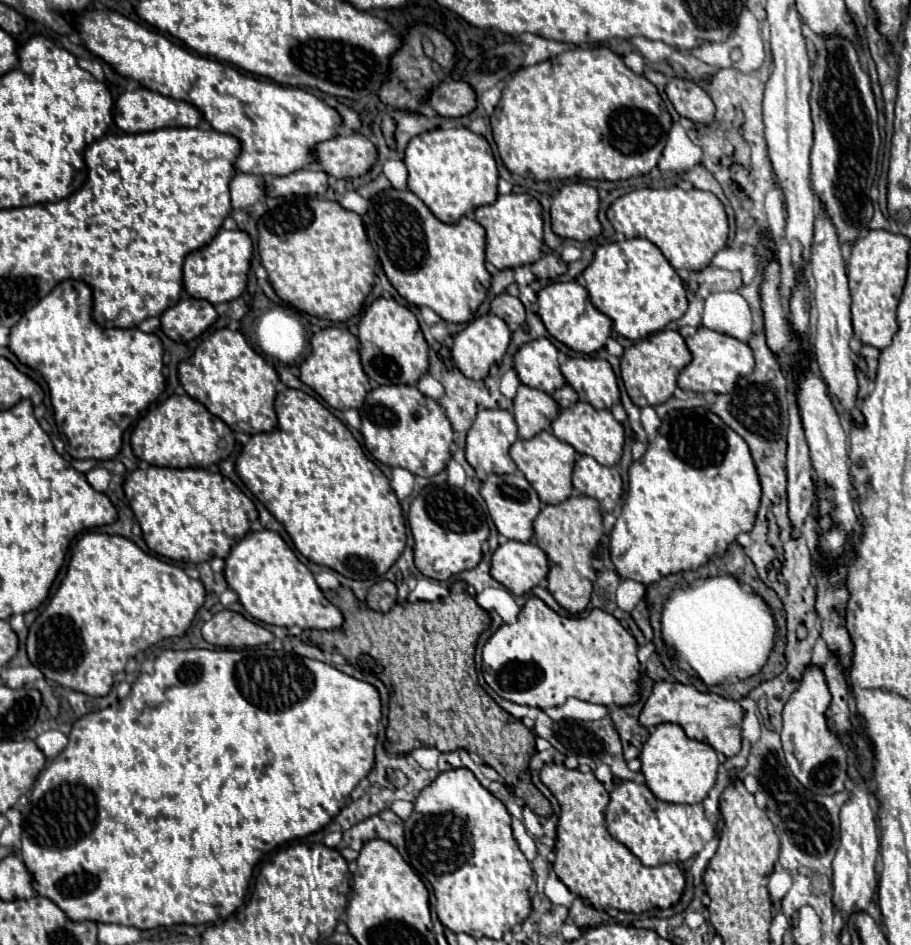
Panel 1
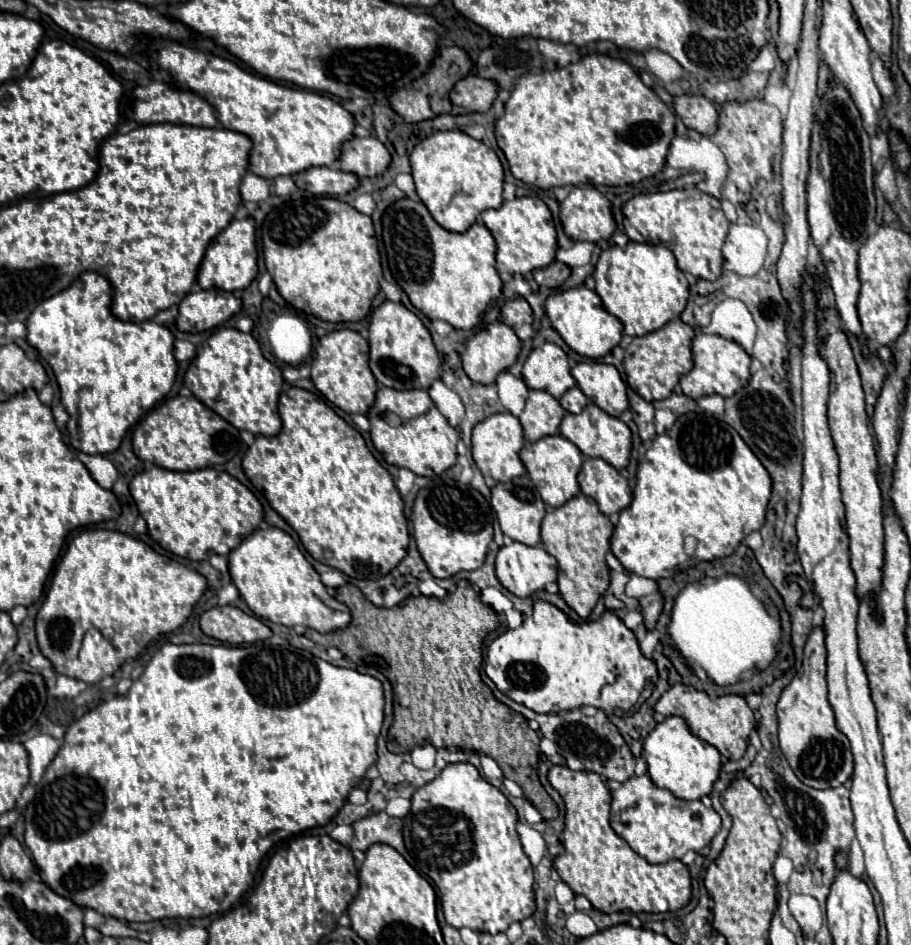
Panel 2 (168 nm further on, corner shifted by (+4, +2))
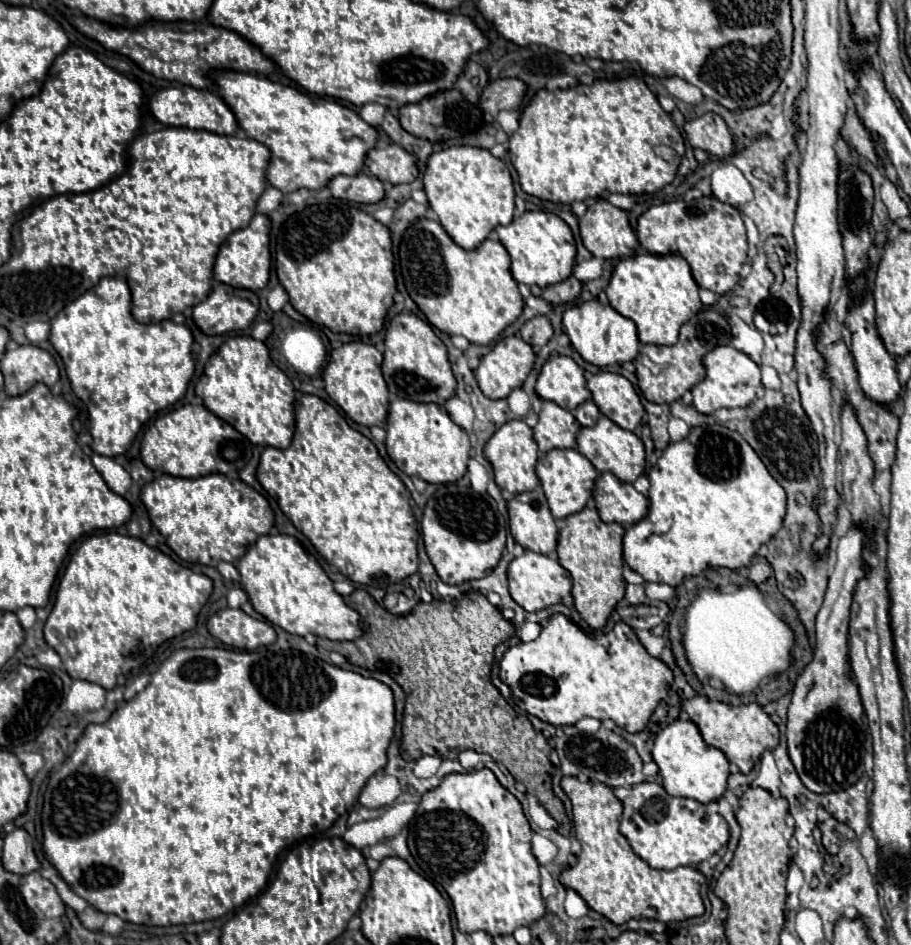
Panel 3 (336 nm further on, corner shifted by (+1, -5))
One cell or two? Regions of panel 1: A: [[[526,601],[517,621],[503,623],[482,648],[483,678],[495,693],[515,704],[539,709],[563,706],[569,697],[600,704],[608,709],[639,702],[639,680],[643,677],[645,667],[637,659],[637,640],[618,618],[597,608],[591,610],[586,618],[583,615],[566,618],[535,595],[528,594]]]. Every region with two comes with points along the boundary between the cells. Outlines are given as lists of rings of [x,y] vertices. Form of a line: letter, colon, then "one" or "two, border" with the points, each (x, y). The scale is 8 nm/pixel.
A: one

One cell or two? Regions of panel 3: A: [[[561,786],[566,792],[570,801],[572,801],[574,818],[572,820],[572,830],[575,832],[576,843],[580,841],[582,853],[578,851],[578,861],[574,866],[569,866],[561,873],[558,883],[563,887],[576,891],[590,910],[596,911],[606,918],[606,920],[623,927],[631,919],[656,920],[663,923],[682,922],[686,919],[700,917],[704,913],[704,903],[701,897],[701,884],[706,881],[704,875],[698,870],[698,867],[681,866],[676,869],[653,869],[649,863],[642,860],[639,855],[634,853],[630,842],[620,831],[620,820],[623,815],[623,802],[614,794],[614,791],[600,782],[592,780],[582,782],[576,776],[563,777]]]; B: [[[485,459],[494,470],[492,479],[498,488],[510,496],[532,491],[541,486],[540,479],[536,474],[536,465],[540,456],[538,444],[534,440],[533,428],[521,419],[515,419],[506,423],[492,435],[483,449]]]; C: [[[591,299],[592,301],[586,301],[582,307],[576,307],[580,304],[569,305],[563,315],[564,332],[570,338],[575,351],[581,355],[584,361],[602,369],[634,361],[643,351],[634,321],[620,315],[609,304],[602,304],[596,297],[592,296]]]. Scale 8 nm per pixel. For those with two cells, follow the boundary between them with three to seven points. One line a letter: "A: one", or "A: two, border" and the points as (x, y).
A: one
B: one
C: one

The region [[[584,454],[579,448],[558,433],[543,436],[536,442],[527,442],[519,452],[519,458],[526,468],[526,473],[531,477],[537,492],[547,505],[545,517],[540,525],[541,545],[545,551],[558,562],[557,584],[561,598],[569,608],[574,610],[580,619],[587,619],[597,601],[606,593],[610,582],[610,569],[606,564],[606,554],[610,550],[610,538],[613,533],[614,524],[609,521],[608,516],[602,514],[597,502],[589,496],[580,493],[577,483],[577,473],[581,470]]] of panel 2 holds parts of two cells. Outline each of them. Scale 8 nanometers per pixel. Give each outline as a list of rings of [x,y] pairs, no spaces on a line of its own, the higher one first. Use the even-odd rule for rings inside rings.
[[[558,433],[543,436],[536,442],[527,442],[519,452],[519,458],[526,468],[526,473],[531,477],[533,485],[543,499],[547,508],[559,507],[580,493],[577,483],[577,473],[581,470],[584,454],[579,448]]]
[[[577,493],[559,507],[546,509],[545,517],[540,525],[541,545],[545,551],[558,562],[557,584],[561,598],[567,603],[569,608],[574,610],[580,619],[587,619],[597,601],[606,593],[610,582],[610,569],[606,564],[606,554],[610,550],[610,538],[613,533],[614,524],[609,521],[608,516],[602,514],[597,506],[597,502],[585,494]]]

